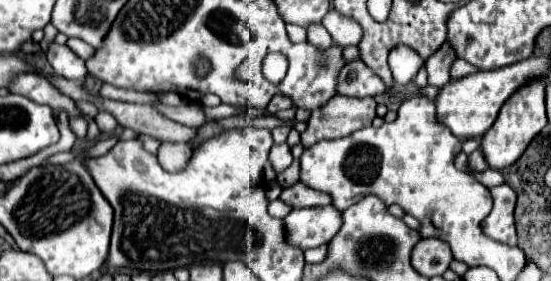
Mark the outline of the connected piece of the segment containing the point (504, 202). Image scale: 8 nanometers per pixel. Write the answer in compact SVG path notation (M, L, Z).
M499 185L491 189L493 195L493 211L487 215L483 221L483 231L491 239L505 243L509 247L517 245L517 233L515 233L515 219L513 219L513 209L515 209L515 191L509 185Z

